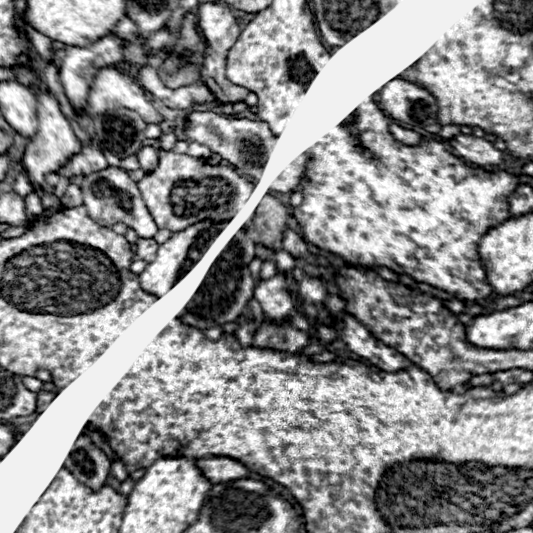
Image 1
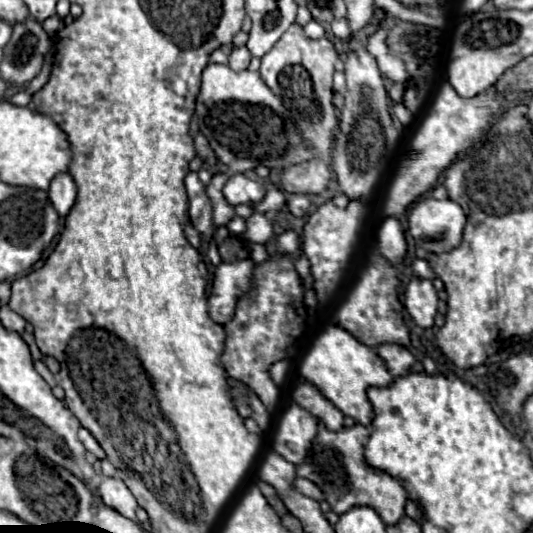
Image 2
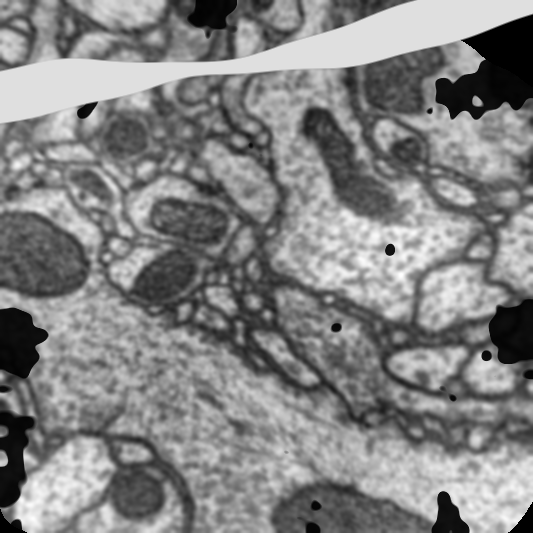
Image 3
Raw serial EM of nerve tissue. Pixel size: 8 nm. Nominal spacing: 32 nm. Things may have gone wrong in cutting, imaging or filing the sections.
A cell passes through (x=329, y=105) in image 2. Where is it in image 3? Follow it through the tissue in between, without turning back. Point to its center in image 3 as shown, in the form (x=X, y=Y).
(x=173, y=211)

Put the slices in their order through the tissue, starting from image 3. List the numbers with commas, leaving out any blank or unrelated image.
3, 1, 2

